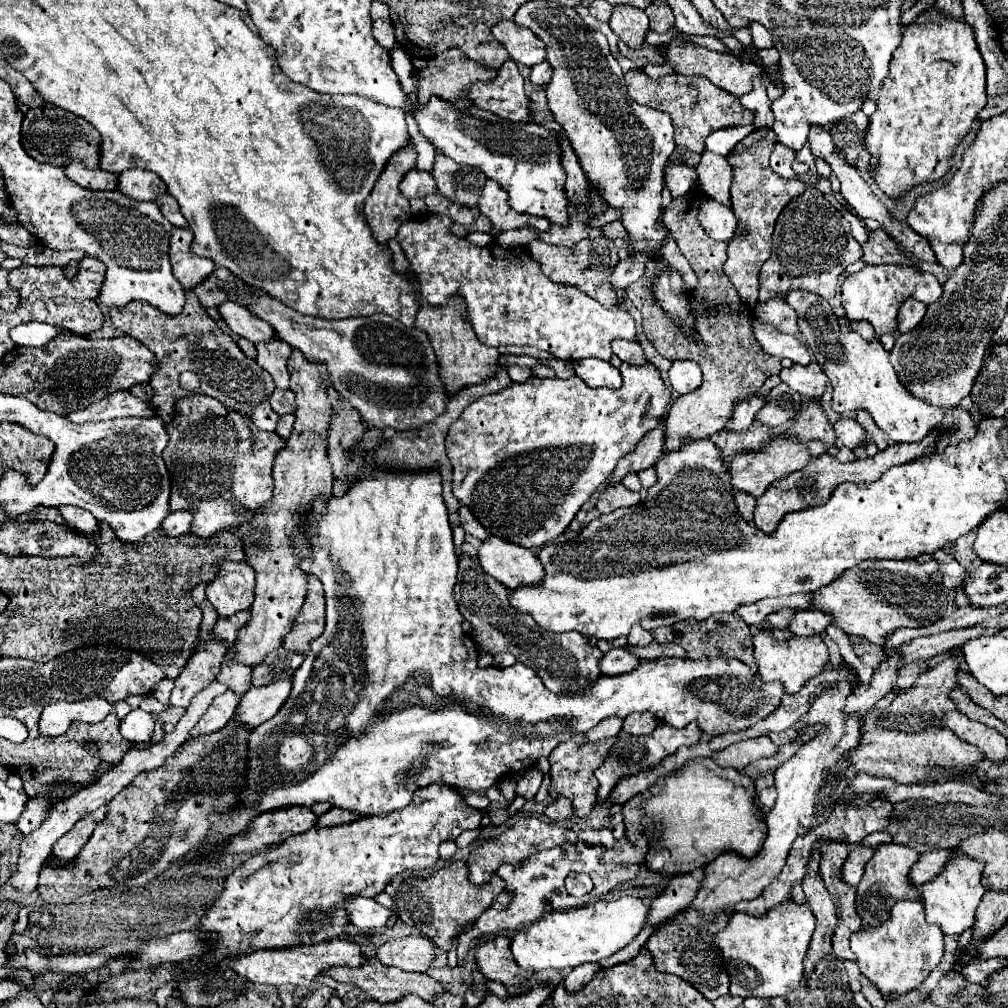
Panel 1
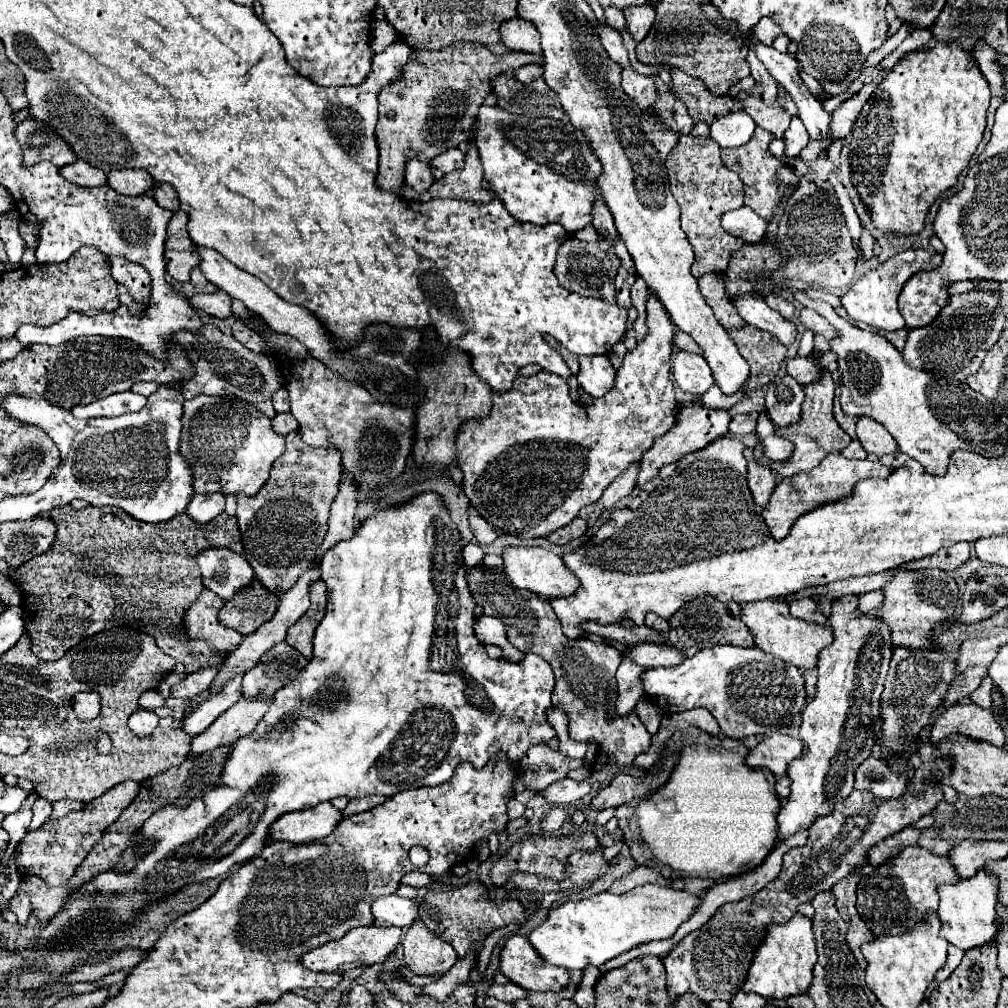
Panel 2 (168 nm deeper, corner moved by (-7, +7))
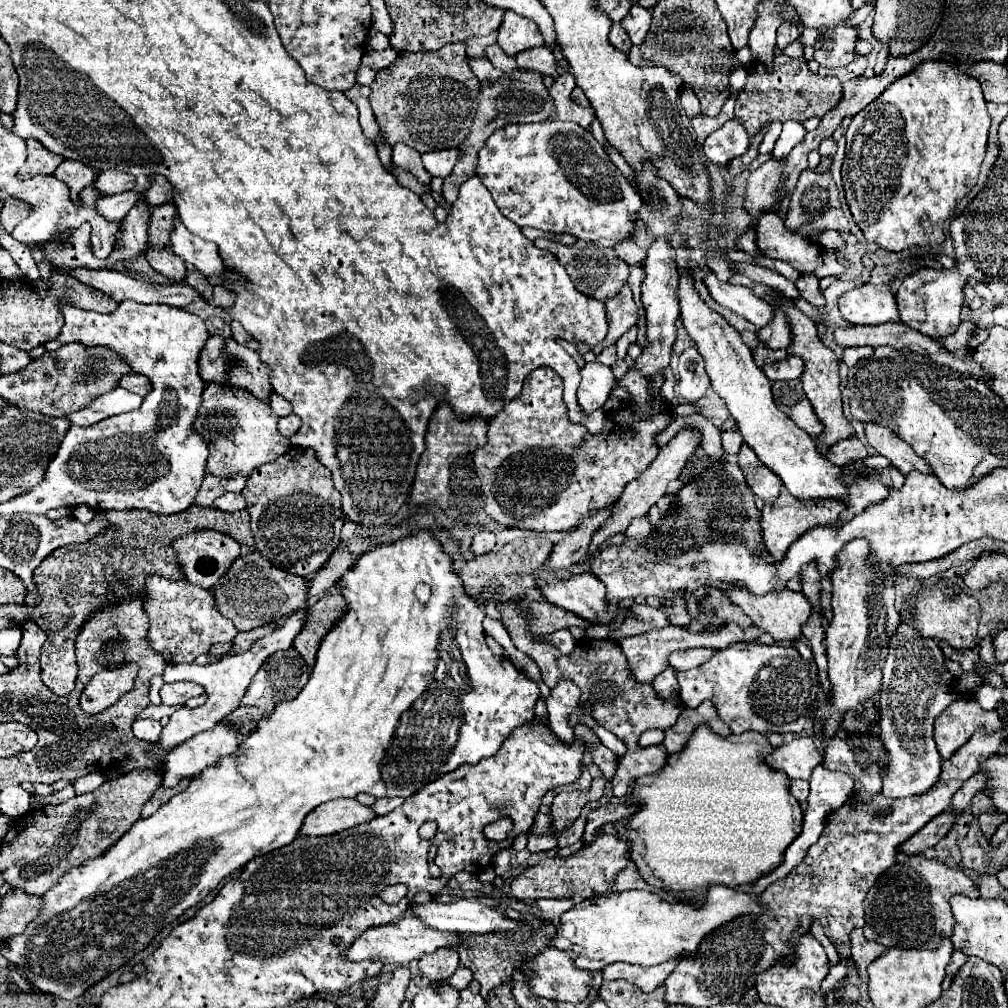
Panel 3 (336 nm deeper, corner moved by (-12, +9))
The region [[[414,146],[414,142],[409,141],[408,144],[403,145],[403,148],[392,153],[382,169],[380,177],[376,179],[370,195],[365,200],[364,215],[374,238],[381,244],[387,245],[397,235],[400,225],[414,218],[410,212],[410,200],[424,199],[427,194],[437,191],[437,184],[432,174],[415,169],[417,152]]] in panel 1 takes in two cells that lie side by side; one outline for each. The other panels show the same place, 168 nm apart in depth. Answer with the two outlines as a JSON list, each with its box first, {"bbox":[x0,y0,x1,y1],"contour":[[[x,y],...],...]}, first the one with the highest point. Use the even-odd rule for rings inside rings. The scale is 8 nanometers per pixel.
[{"bbox":[364,141,417,245],"contour":[[[409,141],[408,144],[403,145],[403,148],[397,149],[397,152],[392,153],[384,169],[382,169],[380,177],[376,179],[370,195],[365,200],[364,215],[374,238],[381,244],[387,245],[397,235],[400,225],[414,218],[414,215],[410,212],[409,201],[400,193],[399,188],[405,174],[416,167],[417,152],[414,146],[414,142]]]},{"bbox":[399,169,437,201],"contour":[[[413,169],[402,178],[399,188],[404,198],[410,201],[424,199],[427,194],[433,194],[437,191],[437,184],[430,172]]]}]

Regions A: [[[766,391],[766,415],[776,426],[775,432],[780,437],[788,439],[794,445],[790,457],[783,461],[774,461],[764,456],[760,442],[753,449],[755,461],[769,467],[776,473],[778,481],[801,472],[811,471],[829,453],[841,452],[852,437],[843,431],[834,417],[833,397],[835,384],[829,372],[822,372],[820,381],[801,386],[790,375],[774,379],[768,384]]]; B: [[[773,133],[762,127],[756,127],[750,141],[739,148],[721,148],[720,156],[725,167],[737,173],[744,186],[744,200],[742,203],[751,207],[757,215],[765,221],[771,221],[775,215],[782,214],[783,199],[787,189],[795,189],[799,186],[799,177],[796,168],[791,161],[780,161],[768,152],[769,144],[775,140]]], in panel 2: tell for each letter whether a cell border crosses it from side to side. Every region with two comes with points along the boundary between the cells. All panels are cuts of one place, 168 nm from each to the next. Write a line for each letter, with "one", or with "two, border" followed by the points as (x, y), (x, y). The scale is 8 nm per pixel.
A: two, border (804, 386), (804, 397), (799, 418), (794, 423), (776, 426)
B: one

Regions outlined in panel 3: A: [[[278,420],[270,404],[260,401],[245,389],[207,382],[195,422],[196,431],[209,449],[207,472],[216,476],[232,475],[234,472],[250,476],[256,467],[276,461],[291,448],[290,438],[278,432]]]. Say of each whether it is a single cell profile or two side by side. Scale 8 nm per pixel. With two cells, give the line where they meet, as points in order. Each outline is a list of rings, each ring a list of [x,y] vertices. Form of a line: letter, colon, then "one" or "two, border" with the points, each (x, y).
A: one

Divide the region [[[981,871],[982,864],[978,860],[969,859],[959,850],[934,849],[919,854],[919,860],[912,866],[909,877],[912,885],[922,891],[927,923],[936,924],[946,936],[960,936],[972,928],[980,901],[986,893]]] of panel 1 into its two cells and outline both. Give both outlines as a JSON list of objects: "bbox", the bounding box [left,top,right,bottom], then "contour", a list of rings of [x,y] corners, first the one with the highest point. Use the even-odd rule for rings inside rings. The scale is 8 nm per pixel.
[{"bbox":[909,849,957,889],"contour":[[[955,849],[932,850],[919,854],[917,864],[914,864],[909,873],[912,885],[920,889],[922,884],[927,884],[936,879],[944,871],[944,868],[950,860],[953,860],[957,854]]]},{"bbox":[920,850,986,936],"contour":[[[957,850],[956,856],[946,864],[944,871],[920,888],[927,923],[936,924],[946,936],[960,936],[965,930],[972,928],[980,901],[986,893],[981,871],[982,864],[978,860],[969,859],[962,851]]]}]

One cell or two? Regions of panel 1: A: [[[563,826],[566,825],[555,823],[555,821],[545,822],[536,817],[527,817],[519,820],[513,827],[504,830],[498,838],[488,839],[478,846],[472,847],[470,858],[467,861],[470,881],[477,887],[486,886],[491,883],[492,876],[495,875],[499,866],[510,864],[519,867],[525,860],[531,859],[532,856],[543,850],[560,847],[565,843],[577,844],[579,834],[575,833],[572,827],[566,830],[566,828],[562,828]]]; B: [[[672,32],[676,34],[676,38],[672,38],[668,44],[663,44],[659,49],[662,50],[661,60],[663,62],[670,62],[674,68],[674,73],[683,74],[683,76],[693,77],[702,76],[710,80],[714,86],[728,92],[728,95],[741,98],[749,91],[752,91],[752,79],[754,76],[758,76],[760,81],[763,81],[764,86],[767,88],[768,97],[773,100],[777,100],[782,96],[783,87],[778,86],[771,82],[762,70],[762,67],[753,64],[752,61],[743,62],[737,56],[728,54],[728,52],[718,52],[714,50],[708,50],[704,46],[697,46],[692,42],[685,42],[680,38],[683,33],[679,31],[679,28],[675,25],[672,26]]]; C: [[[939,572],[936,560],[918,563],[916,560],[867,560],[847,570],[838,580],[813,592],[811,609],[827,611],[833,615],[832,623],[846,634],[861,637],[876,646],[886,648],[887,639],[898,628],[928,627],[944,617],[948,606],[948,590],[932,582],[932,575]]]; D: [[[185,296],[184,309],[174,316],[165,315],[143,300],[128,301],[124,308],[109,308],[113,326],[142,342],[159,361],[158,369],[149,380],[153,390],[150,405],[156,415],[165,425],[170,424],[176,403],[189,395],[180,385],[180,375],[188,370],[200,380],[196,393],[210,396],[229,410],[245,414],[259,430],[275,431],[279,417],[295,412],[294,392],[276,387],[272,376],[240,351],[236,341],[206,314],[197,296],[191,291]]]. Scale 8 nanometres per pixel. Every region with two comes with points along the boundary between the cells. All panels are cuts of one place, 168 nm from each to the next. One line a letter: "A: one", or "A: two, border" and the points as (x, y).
A: one
B: one
C: one
D: two, border (277, 387), (269, 396), (268, 402), (279, 416)

